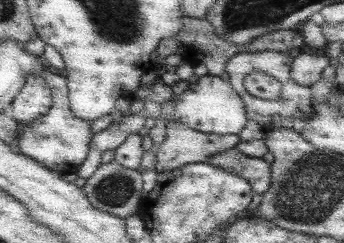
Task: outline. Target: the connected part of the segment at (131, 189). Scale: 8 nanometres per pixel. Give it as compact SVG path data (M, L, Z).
M111 161L101 164L81 188L94 207L126 219L142 202L142 183L138 170L126 169Z

